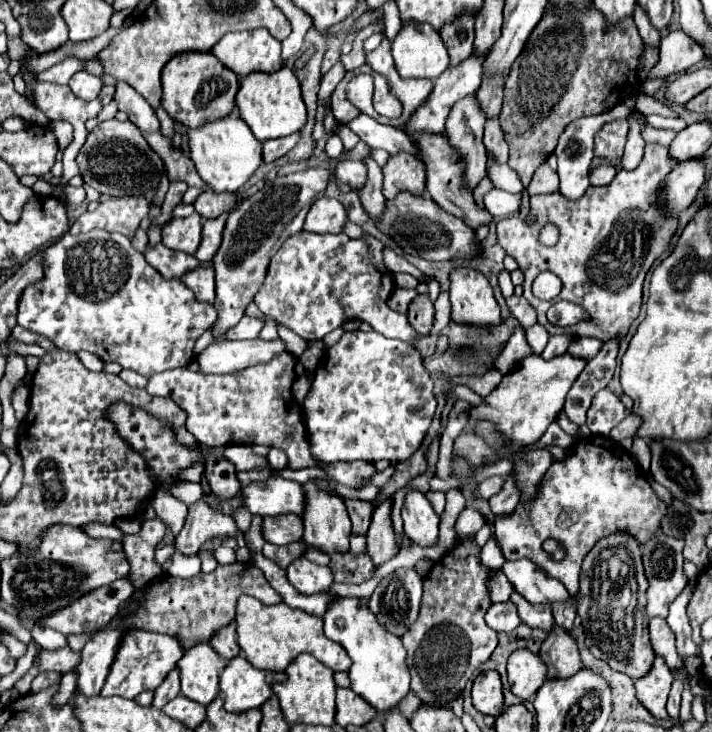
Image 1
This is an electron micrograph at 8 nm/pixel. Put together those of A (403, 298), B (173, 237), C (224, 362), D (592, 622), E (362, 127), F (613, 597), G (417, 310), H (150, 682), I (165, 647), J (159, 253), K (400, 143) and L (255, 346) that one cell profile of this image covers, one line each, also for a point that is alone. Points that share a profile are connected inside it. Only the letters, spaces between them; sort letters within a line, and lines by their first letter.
A
B
C L
D F
E K
G
H I
J

